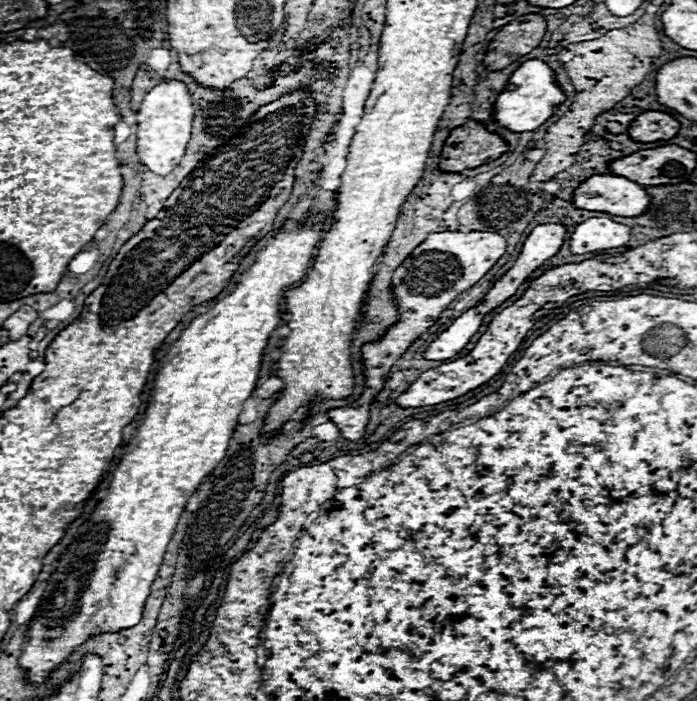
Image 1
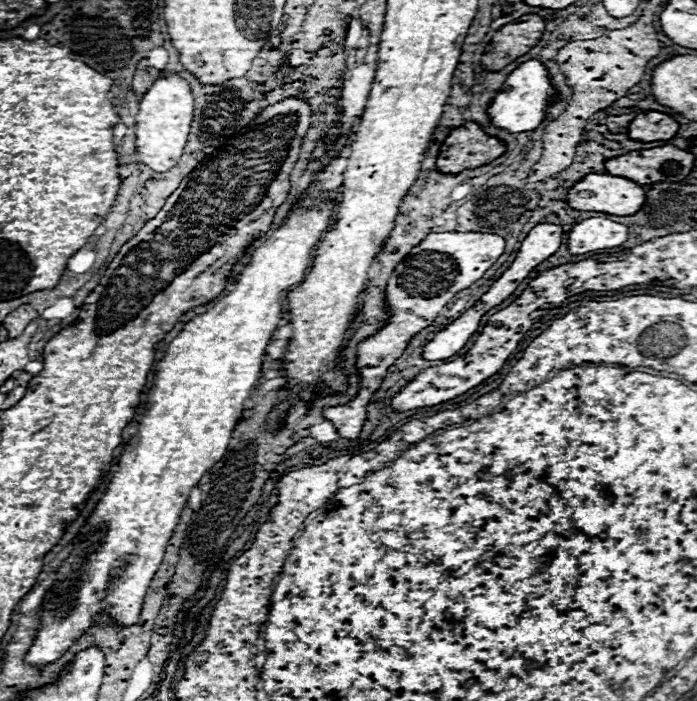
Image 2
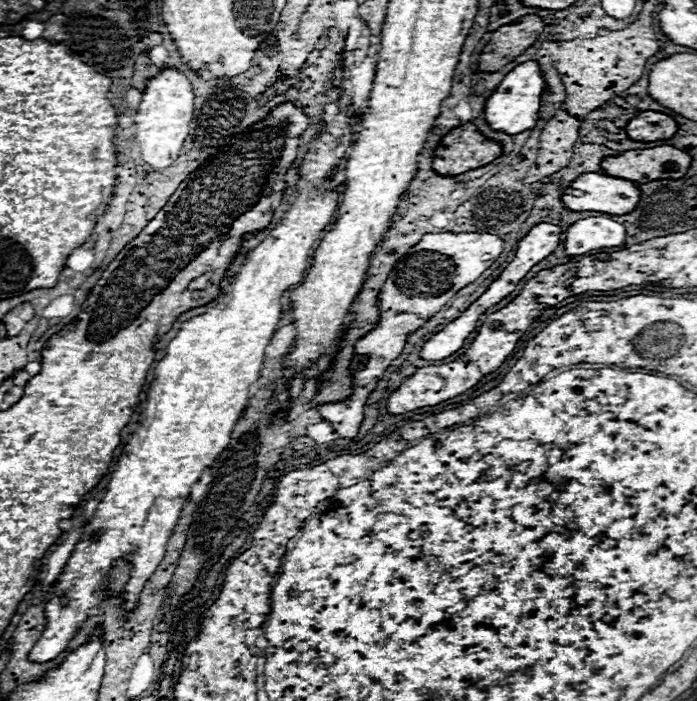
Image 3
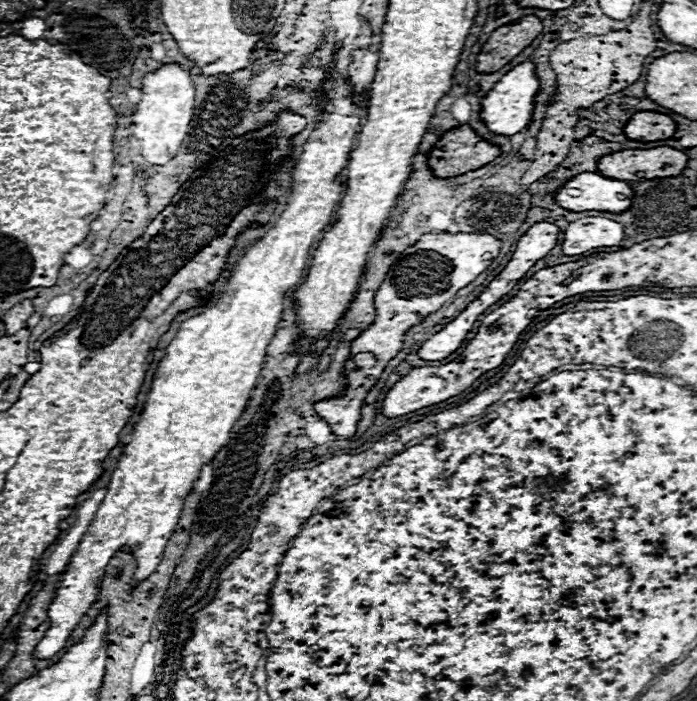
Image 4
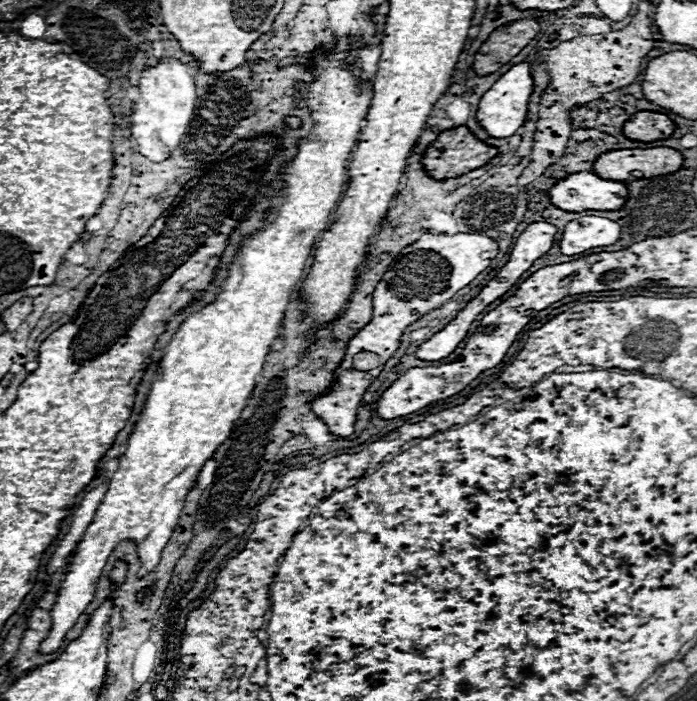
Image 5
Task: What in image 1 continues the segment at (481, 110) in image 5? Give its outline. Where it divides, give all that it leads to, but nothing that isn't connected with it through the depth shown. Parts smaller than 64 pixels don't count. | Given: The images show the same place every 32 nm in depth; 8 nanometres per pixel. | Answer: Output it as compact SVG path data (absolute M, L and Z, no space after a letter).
M528 60L524 62L518 70L514 70L514 74L508 78L506 88L502 90L502 94L498 94L496 102L494 102L494 120L512 130L512 132L532 132L536 130L540 124L544 124L554 108L564 102L564 94L558 88L558 84L554 82L554 72L548 68L548 64L544 64L542 60Z

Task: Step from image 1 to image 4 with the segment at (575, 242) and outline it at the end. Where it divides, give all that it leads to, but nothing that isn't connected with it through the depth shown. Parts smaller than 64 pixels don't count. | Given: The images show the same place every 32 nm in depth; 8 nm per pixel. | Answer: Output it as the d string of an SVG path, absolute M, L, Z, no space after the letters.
M588 216L574 220L564 230L562 252L566 256L584 254L586 250L600 248L600 246L616 246L624 236L622 224L602 218L602 216Z

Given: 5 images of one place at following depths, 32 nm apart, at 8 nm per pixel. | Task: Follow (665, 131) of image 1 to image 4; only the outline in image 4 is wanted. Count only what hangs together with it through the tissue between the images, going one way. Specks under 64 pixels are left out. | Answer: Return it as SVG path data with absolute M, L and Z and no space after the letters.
M638 112L624 126L624 134L630 140L638 142L668 140L672 138L674 132L676 132L676 122L660 112Z

